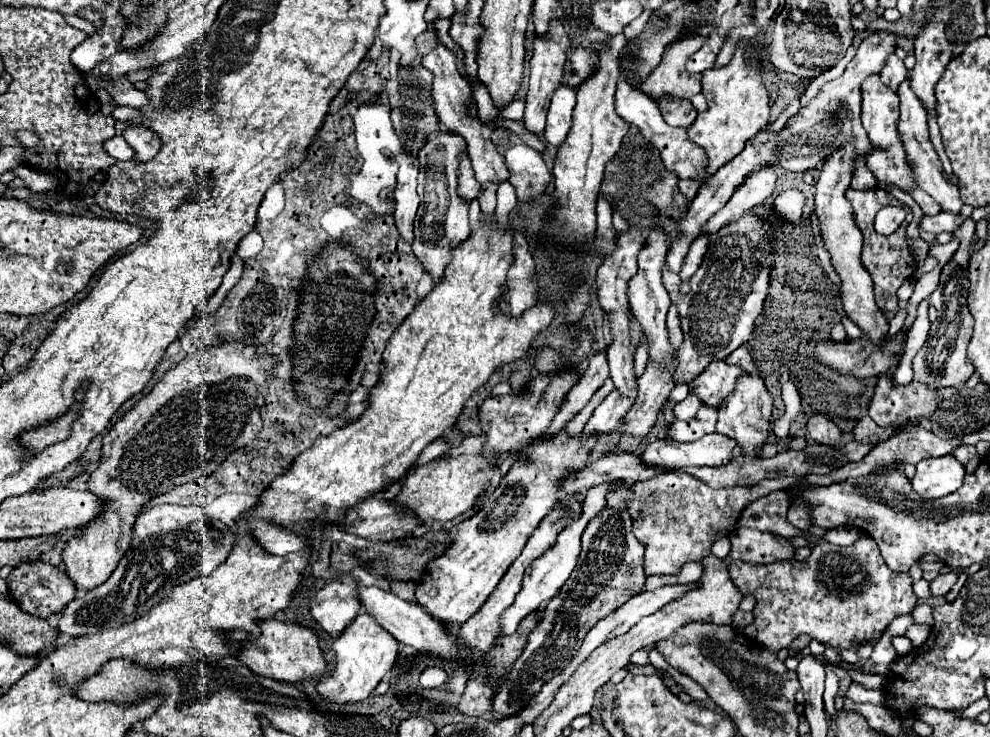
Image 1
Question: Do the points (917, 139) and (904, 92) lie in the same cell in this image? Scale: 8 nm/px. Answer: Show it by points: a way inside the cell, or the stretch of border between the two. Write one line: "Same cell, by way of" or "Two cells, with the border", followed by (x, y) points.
Same cell, by way of (914, 115)

